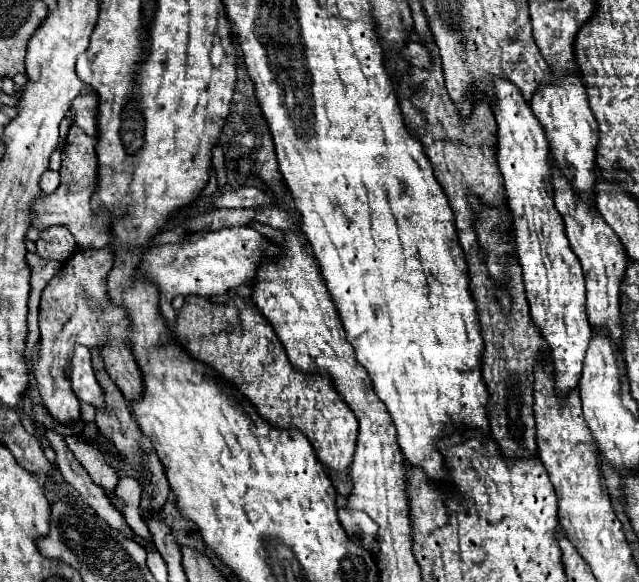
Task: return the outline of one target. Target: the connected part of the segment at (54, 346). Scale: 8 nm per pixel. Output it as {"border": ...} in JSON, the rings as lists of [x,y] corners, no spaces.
{"border":[[[110,247],[106,249],[86,249],[76,251],[72,259],[52,277],[46,285],[40,301],[40,351],[34,363],[34,377],[38,383],[38,391],[42,395],[42,405],[50,411],[50,415],[60,425],[74,425],[80,421],[80,401],[72,393],[70,377],[66,373],[74,345],[100,347],[108,339],[124,339],[130,337],[130,321],[124,309],[112,305],[106,295],[106,275],[112,269],[114,255]]]}

